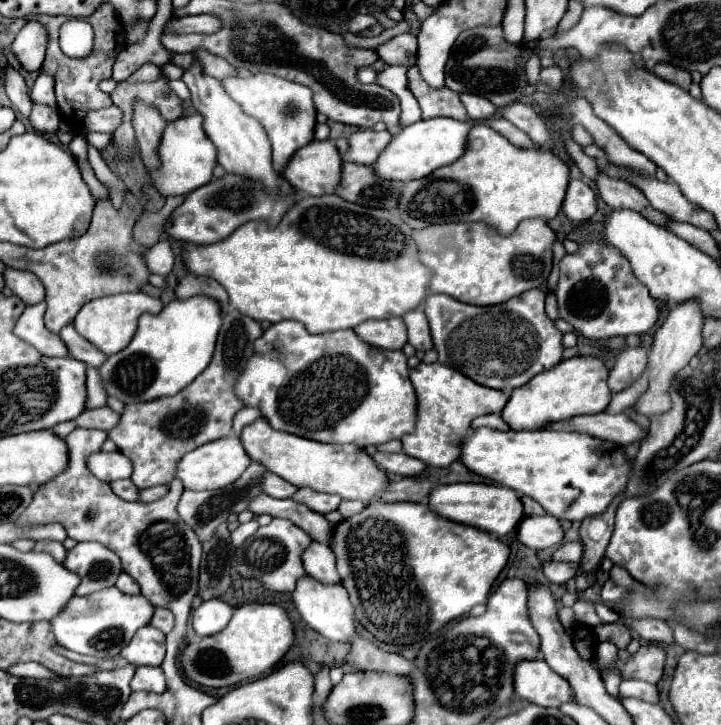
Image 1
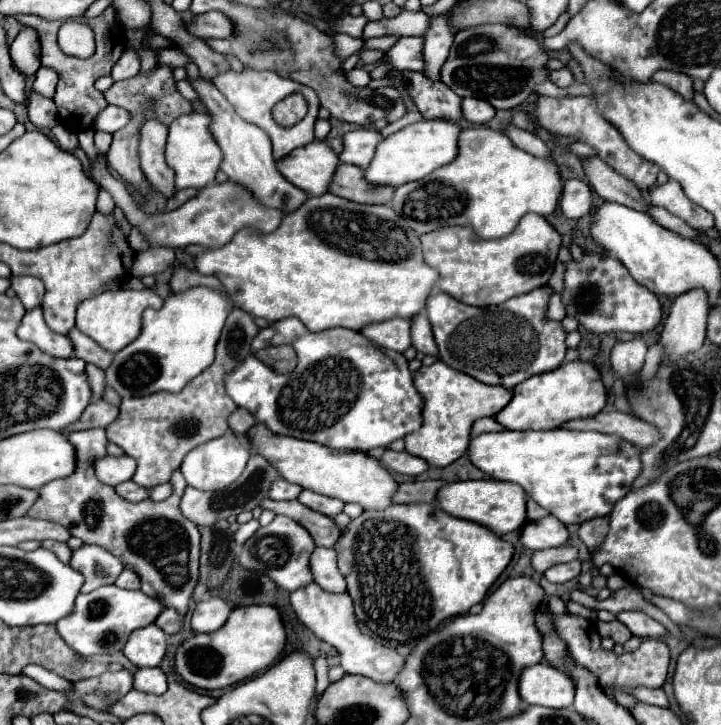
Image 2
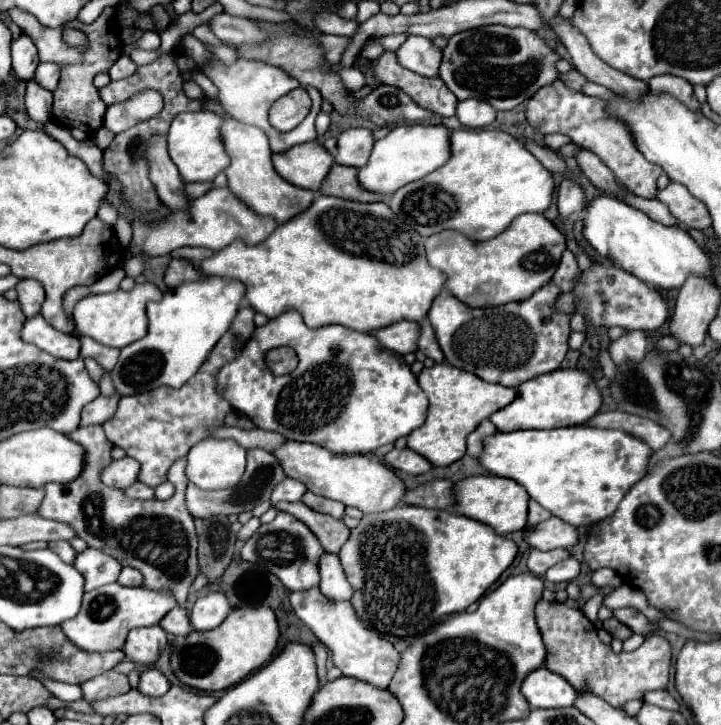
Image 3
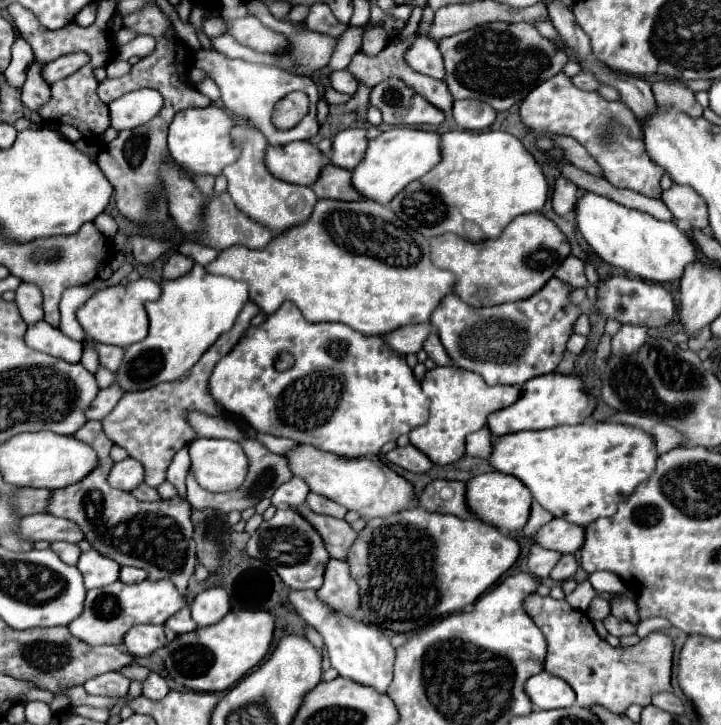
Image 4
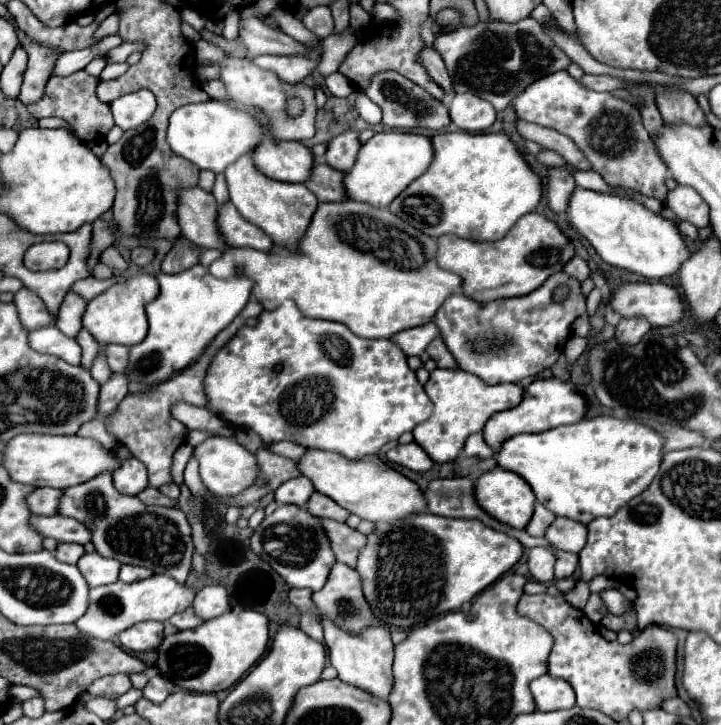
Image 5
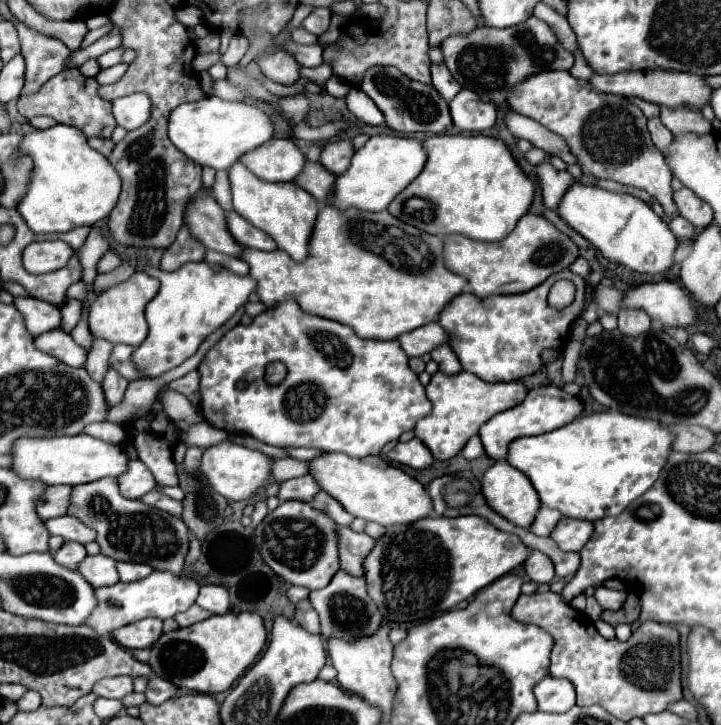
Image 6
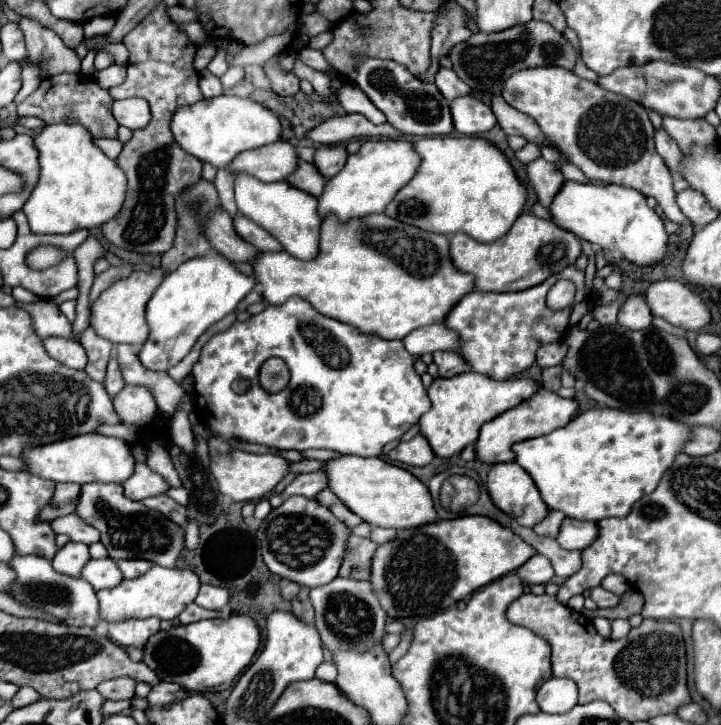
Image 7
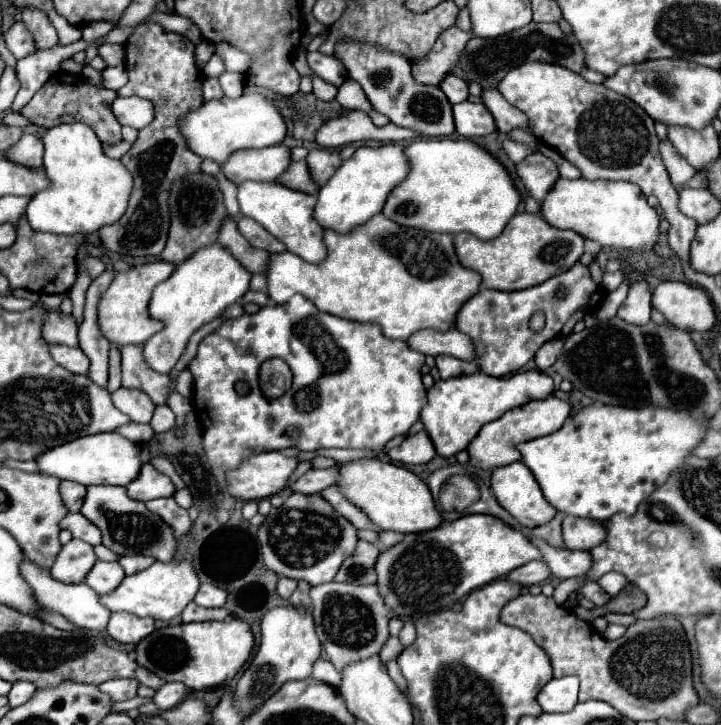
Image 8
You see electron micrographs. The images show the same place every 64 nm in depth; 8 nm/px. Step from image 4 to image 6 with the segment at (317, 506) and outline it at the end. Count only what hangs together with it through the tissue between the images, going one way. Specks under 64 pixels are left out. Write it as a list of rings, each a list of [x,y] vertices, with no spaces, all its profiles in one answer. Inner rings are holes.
[[[318,492],[310,504],[312,504],[312,508],[316,508],[316,510],[324,512],[326,516],[330,516],[330,518],[332,518],[336,524],[340,524],[340,526],[350,526],[350,522],[354,520],[354,516],[352,516],[350,512],[346,512],[346,510],[344,510],[330,494],[326,494],[326,492]]]

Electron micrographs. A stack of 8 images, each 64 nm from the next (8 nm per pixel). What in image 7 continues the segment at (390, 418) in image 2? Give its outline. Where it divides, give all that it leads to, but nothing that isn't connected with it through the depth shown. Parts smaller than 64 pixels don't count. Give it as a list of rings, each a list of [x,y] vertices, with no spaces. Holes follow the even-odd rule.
[[[298,296],[280,306],[266,306],[264,312],[250,316],[246,322],[234,322],[226,332],[216,334],[202,348],[192,376],[198,420],[210,426],[216,436],[208,442],[210,454],[226,452],[230,440],[246,440],[276,450],[326,448],[340,454],[380,456],[388,442],[398,440],[430,408],[426,388],[414,370],[414,356],[406,352],[402,340],[384,340],[376,334],[362,334],[350,324],[322,316]],[[272,356],[282,358],[290,370],[290,384],[276,394],[266,392],[258,382],[260,366]]]

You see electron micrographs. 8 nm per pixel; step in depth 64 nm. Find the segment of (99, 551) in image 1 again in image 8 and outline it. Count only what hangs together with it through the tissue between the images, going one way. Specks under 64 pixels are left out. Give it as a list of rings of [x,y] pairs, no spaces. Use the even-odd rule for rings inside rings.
[[[98,560],[92,568],[92,572],[88,572],[86,584],[92,586],[98,594],[108,594],[120,586],[124,576],[126,574],[118,562],[100,562]]]

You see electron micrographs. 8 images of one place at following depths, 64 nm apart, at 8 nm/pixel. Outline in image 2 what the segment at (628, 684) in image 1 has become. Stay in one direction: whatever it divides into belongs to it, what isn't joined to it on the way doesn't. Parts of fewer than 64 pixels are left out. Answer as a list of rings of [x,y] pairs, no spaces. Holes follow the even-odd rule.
[[[640,686],[640,688],[632,688],[630,694],[632,694],[636,700],[640,700],[640,702],[668,708],[668,698],[666,698],[666,694],[664,694],[662,688],[644,688],[644,686]]]

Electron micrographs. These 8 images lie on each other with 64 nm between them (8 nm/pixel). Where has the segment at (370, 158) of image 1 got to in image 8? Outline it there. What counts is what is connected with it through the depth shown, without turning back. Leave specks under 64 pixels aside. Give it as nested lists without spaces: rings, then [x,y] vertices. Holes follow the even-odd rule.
[[[316,148],[316,150],[310,150],[306,162],[308,162],[308,168],[310,168],[316,184],[324,186],[330,180],[330,176],[340,168],[342,158],[340,158],[340,150]]]

